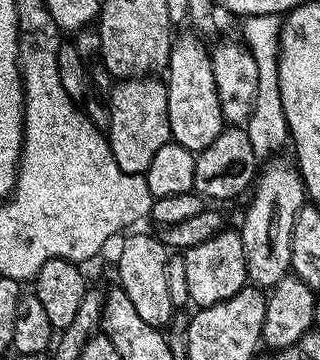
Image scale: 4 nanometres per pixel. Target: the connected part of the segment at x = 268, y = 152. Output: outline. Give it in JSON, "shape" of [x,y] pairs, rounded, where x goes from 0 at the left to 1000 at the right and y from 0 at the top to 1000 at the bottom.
{"shape":[[[778,44],[756,58],[756,119],[791,150],[803,172],[803,261],[784,325],[766,347],[778,372],[778,394],[791,394],[800,436],[847,439],[888,397],[903,389],[891,306],[878,294],[878,250],[872,247],[872,92],[878,56],[872,44]]]}

